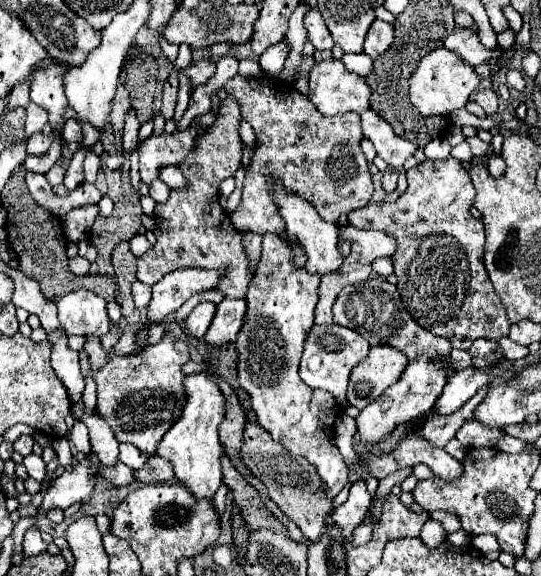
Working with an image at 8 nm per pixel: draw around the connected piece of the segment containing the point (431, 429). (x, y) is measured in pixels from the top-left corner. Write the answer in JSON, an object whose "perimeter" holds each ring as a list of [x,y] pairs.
{"perimeter":[[[487,385],[481,387],[481,389],[475,393],[475,397],[469,399],[469,401],[463,405],[463,409],[459,409],[457,413],[451,413],[449,417],[429,415],[429,417],[425,419],[425,425],[423,425],[423,429],[421,429],[421,435],[423,435],[427,441],[433,441],[433,445],[445,447],[447,441],[455,437],[457,429],[459,429],[465,421],[475,419],[475,407],[477,407],[479,403],[483,403],[487,391],[489,391]]]}

